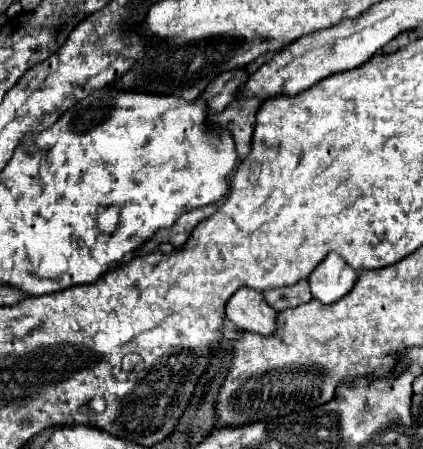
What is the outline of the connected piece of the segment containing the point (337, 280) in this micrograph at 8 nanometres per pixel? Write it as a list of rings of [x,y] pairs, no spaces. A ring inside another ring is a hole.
[[[333,252],[309,274],[307,280],[313,298],[323,304],[333,304],[353,288],[357,272]]]

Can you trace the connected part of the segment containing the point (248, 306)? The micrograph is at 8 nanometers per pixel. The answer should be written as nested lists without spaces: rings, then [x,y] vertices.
[[[253,288],[237,290],[227,302],[227,320],[241,330],[273,336],[277,330],[277,312],[265,302],[263,294]]]

